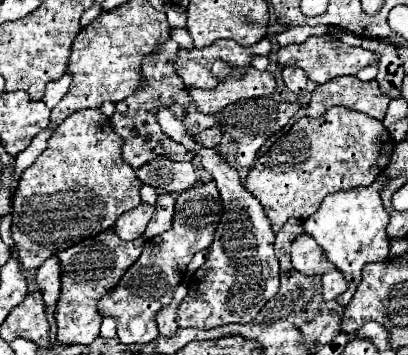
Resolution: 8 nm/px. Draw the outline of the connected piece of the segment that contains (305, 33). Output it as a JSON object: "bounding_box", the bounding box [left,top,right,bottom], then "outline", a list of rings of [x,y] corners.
{"bounding_box":[274,26,328,46],"outline":[[[292,26],[286,28],[282,32],[274,32],[274,38],[280,46],[288,46],[288,44],[300,44],[304,42],[308,36],[322,36],[328,32],[328,26]]]}

